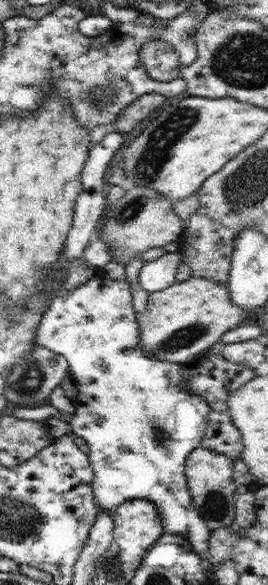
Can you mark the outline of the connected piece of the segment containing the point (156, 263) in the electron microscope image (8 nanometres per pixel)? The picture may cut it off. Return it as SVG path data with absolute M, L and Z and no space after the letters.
M178 252L167 253L158 260L144 262L139 273L139 284L148 294L173 286L181 257Z

